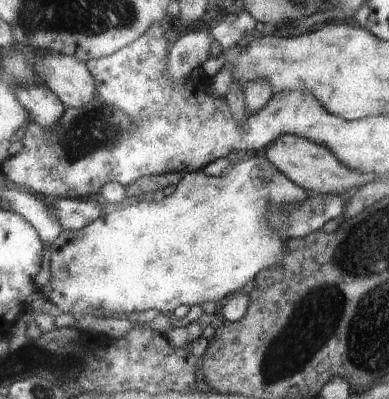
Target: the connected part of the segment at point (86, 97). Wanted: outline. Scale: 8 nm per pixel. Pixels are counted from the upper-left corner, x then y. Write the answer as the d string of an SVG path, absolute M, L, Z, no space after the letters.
M39 52L36 54L37 73L65 102L67 108L82 108L98 96L96 78L77 56L64 53Z

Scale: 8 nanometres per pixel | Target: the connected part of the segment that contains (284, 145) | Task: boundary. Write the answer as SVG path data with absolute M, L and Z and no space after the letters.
M291 134L279 136L268 146L265 157L290 180L314 193L325 195L350 192L364 184L364 173L348 168L328 147Z

